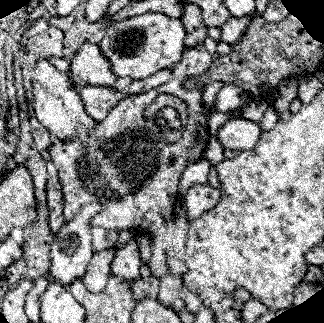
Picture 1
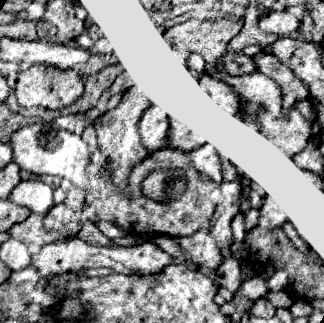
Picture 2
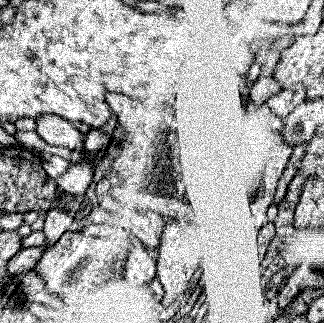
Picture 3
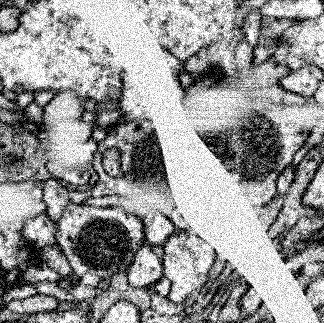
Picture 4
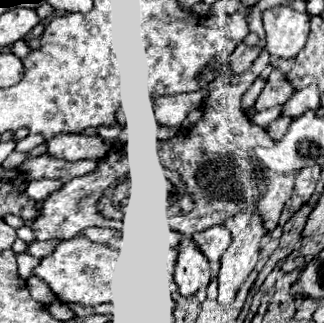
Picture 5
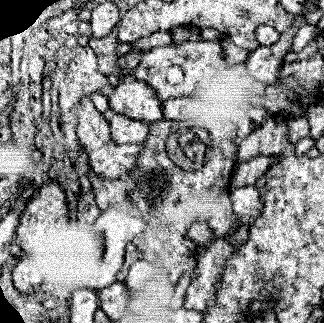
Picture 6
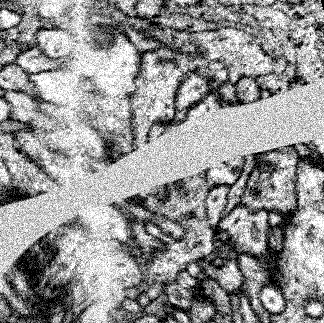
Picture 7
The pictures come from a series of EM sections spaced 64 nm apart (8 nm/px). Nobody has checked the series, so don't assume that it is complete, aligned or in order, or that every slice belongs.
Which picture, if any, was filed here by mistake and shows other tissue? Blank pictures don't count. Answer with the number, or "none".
none

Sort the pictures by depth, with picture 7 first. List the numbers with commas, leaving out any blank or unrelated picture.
7, 2, 6, 5, 1, 3, 4

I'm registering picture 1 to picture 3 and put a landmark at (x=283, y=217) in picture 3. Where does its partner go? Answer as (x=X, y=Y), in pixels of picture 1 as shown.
(x=34, y=164)

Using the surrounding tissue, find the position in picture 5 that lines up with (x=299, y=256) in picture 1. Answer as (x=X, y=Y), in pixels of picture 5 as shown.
(x=93, y=10)

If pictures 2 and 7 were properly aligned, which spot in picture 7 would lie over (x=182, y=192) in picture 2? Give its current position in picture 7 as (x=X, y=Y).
(x=186, y=206)

